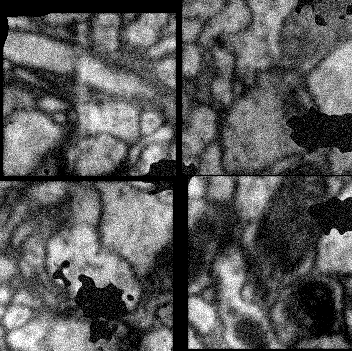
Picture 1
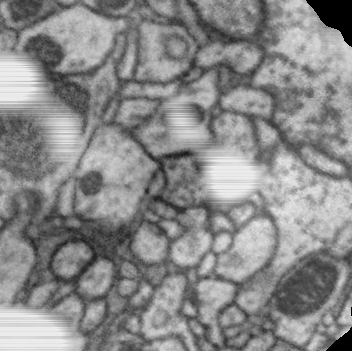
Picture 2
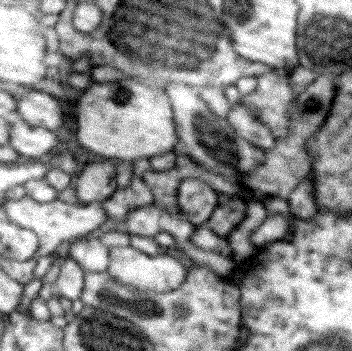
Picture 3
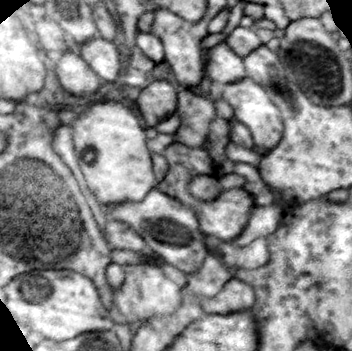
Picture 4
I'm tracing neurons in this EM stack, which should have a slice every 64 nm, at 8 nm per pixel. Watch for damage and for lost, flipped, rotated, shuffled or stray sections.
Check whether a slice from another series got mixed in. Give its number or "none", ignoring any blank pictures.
1

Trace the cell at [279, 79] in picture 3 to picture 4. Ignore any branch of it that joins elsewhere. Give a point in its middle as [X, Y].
[145, 290]

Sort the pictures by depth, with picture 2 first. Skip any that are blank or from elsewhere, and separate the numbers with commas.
2, 4, 3

